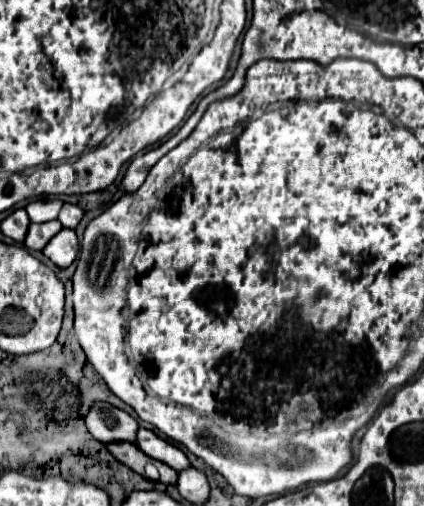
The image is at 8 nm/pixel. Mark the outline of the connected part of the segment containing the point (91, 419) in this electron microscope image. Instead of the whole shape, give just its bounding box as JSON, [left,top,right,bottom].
[84,401,138,443]

